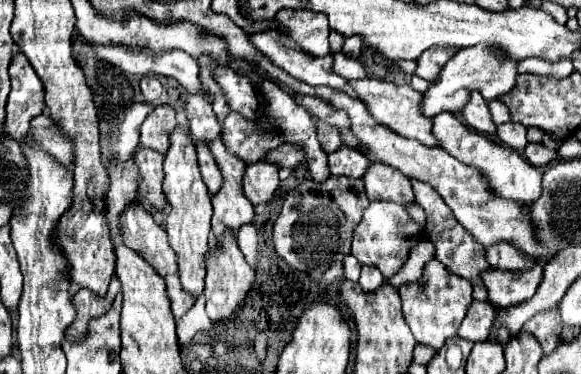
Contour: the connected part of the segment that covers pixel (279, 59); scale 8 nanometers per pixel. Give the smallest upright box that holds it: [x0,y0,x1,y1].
[249,30,355,96]

